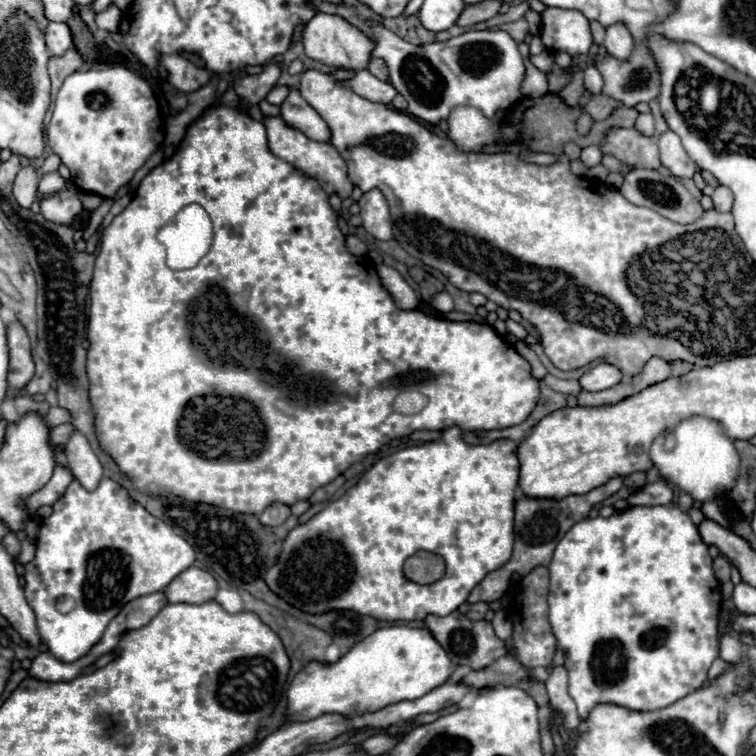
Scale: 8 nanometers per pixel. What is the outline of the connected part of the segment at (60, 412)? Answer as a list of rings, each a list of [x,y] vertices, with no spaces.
[[[52,406],[50,412],[46,414],[46,424],[48,424],[50,428],[54,428],[54,426],[64,424],[64,422],[70,422],[70,414],[68,414],[68,410],[58,408],[58,406]]]

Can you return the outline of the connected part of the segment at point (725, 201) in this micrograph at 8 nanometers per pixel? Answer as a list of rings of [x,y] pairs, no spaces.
[[[718,186],[712,194],[712,202],[714,202],[714,210],[716,212],[730,212],[732,208],[732,192],[726,186]]]

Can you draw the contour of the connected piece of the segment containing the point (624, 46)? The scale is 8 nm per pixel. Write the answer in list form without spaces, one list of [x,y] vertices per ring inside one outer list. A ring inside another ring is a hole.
[[[624,24],[608,26],[604,48],[606,48],[608,56],[618,58],[618,60],[628,60],[632,54],[632,48],[634,48],[634,40],[632,40],[628,28]]]

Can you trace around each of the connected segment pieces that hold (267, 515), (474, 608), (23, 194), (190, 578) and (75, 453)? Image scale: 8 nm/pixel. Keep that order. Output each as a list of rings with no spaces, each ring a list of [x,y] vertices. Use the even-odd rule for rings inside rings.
[[[270,504],[260,516],[258,520],[264,524],[264,526],[280,526],[286,518],[290,516],[290,508],[286,504]]]
[[[476,602],[476,604],[462,604],[460,608],[458,608],[462,614],[466,614],[470,620],[482,620],[484,618],[484,614],[486,614],[486,610],[488,610],[488,604],[486,602]]]
[[[22,168],[14,180],[12,194],[22,208],[30,208],[32,202],[36,200],[36,188],[38,188],[36,170],[34,168]]]
[[[190,566],[168,584],[164,594],[168,604],[178,604],[178,602],[204,604],[212,600],[216,592],[218,592],[216,580],[206,570]]]
[[[74,430],[72,436],[68,438],[68,444],[64,448],[64,454],[68,458],[68,468],[74,474],[74,478],[86,488],[86,490],[96,490],[100,484],[104,472],[98,456],[90,448],[90,442],[80,430]]]

